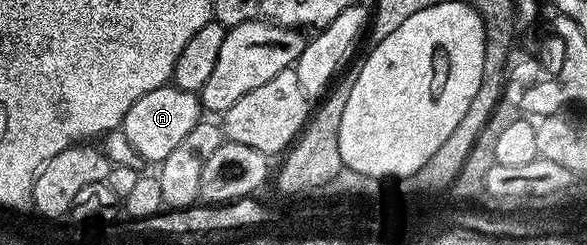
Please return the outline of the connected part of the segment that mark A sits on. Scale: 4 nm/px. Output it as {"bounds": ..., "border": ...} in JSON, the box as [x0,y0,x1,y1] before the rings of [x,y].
{"bounds":[122,83,202,163],"border":[[[169,83],[142,95],[138,103],[130,107],[130,111],[124,116],[122,130],[126,139],[132,145],[134,151],[144,157],[145,162],[159,163],[194,131],[194,127],[202,119],[202,106],[199,96],[185,89],[180,89],[175,83]]]}

